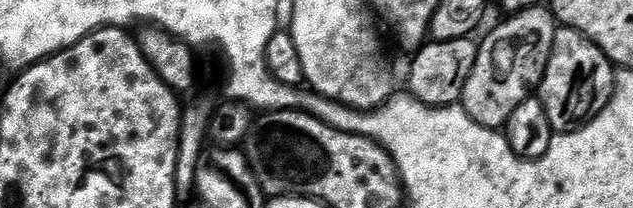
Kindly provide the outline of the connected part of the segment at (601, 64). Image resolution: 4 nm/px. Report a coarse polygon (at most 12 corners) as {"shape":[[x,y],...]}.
{"shape":[[559,27],[537,86],[548,123],[569,135],[615,87],[611,60]]}

